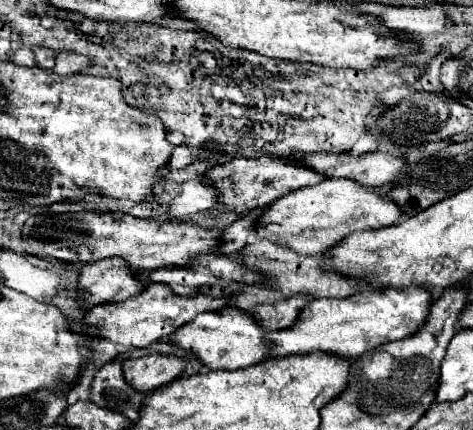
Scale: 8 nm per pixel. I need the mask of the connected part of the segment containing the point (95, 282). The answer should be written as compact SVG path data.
M107 257L93 265L81 267L79 293L85 305L99 305L107 301L123 301L141 293L147 287L123 257Z

